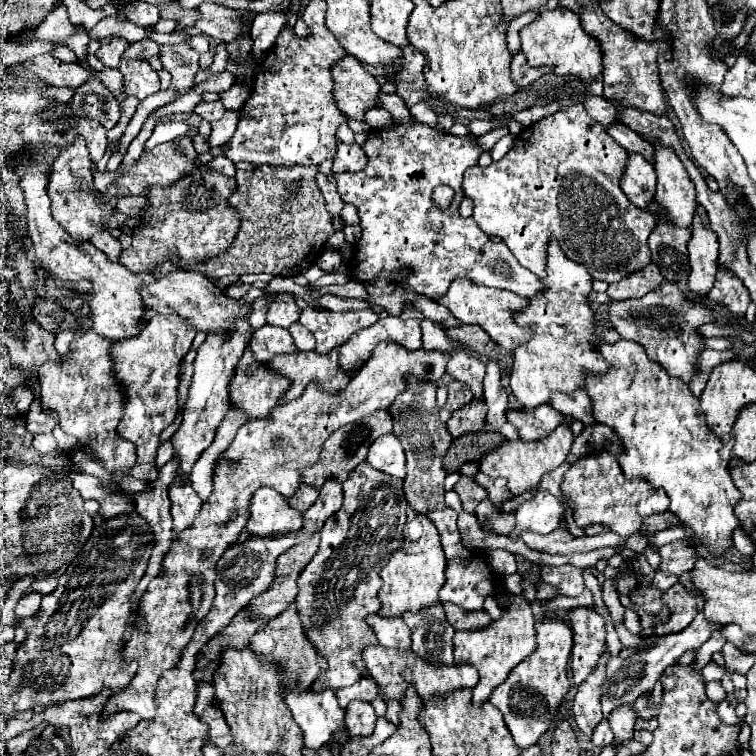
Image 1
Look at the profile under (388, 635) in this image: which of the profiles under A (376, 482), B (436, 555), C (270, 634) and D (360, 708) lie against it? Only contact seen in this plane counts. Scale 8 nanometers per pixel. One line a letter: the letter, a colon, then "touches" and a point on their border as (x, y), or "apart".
A: touches (371, 626)
B: touches (388, 616)
C: apart
D: apart

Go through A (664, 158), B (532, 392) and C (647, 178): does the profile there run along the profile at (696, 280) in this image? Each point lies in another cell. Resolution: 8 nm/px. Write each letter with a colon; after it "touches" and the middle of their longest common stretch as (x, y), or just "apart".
A: touches (693, 215)
B: apart
C: apart

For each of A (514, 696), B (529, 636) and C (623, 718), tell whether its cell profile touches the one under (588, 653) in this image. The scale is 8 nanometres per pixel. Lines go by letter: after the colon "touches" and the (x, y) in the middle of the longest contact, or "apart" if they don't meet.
A: touches (572, 643)
B: apart
C: apart

